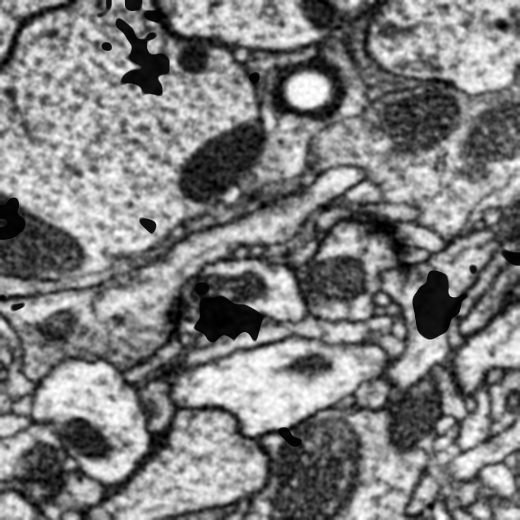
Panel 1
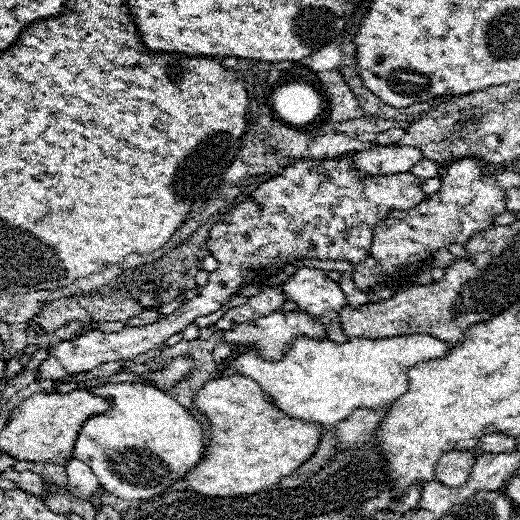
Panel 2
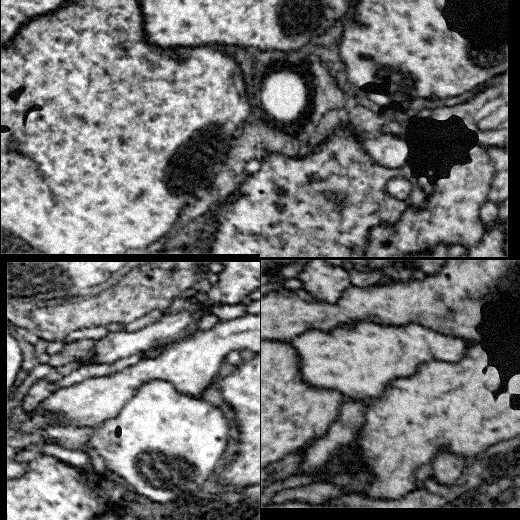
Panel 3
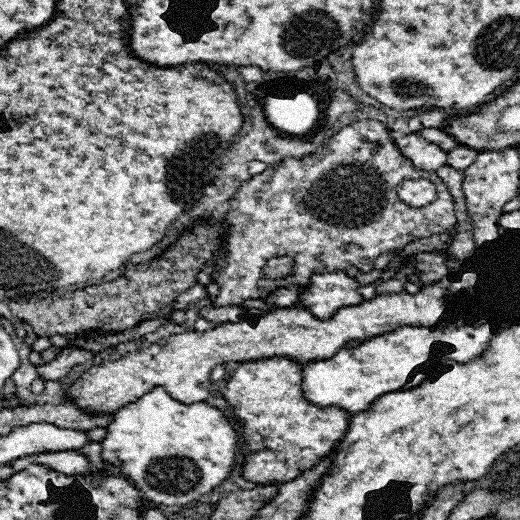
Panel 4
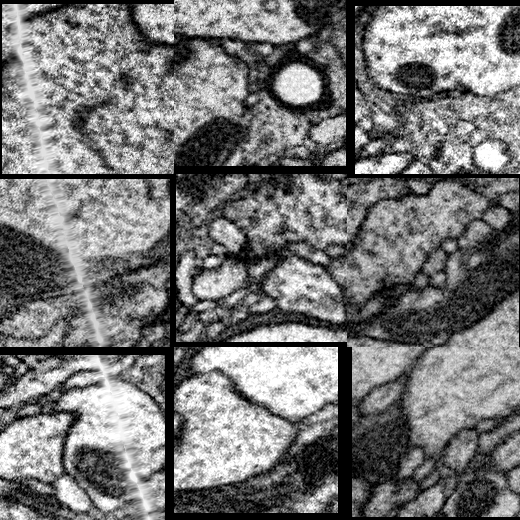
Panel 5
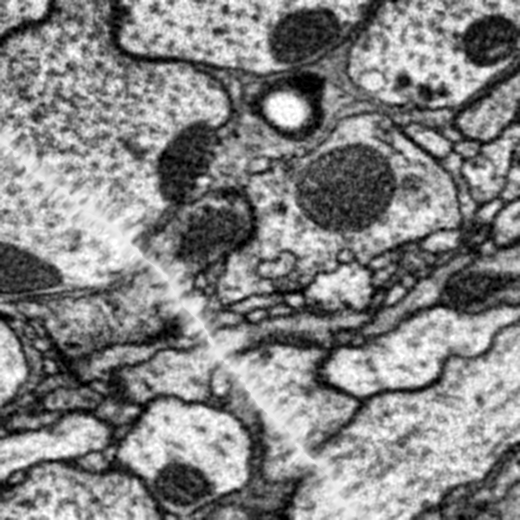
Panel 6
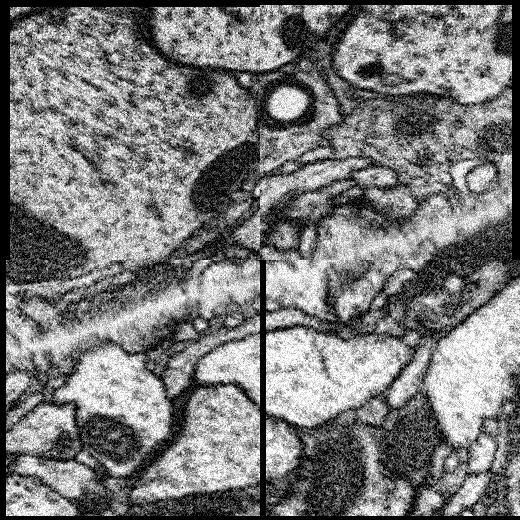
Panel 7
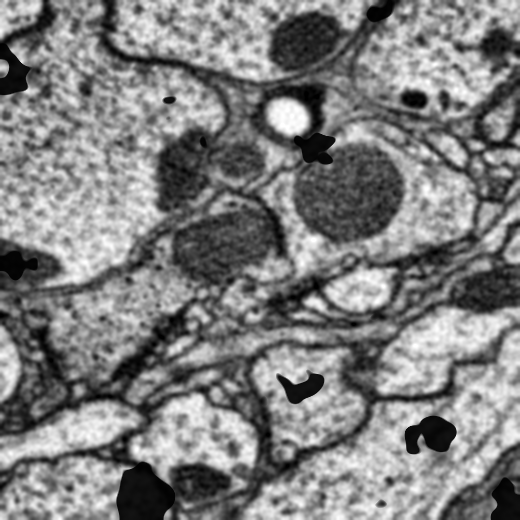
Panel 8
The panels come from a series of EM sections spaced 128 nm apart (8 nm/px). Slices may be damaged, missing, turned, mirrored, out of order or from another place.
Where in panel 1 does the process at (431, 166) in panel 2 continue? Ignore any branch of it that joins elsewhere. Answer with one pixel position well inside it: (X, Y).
(370, 192)

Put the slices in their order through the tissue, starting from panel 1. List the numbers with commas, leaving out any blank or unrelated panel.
1, 7, 5, 2, 3, 4, 6, 8

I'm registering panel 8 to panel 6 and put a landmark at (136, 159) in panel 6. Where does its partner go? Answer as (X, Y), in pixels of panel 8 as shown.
(139, 164)

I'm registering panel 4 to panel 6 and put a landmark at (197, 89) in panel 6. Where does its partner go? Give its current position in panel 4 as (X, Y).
(202, 93)

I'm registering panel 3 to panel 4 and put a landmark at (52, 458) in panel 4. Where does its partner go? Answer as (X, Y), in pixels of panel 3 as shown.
(61, 449)

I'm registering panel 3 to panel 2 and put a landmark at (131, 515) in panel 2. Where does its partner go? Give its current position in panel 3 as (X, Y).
(137, 512)

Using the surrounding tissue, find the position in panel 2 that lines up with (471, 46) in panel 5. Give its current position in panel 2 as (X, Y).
(465, 46)

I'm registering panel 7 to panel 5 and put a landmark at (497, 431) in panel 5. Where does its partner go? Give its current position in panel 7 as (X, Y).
(510, 449)

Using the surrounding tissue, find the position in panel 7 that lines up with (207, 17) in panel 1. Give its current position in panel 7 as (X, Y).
(217, 42)

